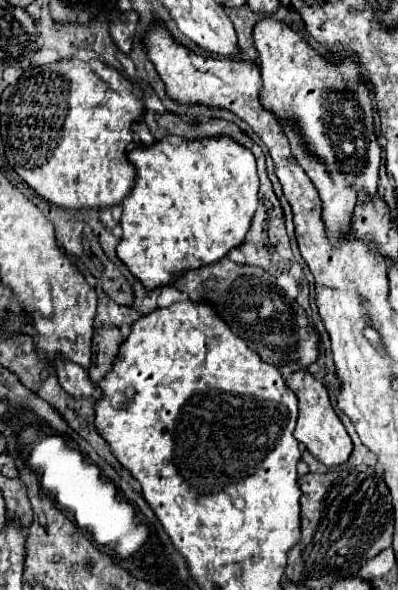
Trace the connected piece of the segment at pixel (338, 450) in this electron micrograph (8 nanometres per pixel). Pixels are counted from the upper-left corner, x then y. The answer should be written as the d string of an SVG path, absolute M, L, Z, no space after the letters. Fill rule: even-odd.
M300 369L296 373L292 373L286 379L288 387L294 391L294 395L298 397L298 425L294 431L294 437L306 445L306 449L324 465L334 467L334 465L342 465L348 461L350 453L352 453L352 439L346 433L342 421L338 419L336 411L330 405L328 399L328 391L324 387L322 381L314 379L312 373L308 373L306 369Z

